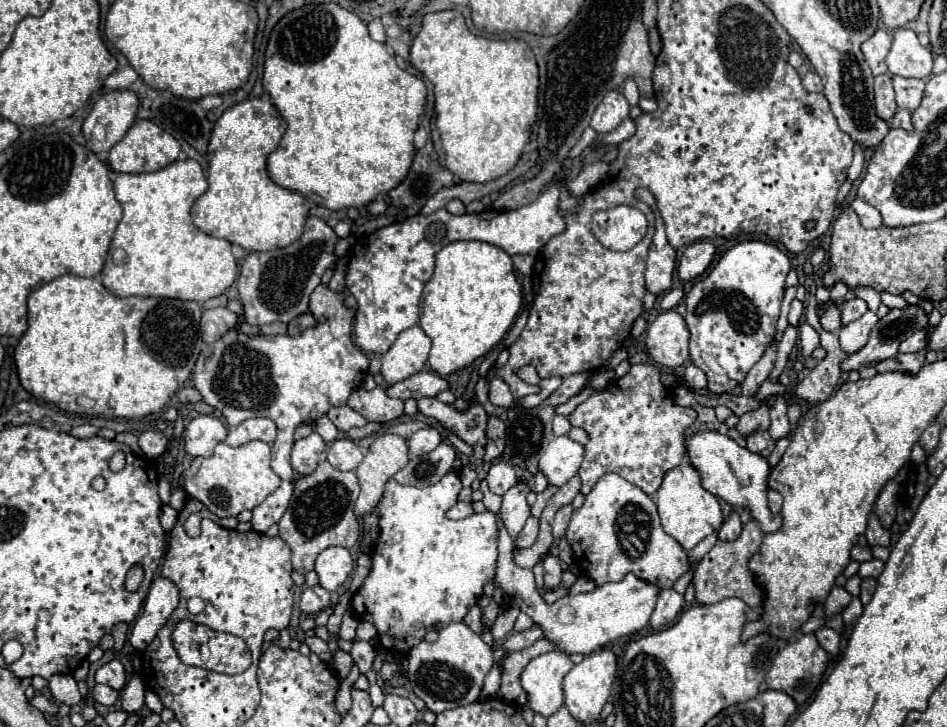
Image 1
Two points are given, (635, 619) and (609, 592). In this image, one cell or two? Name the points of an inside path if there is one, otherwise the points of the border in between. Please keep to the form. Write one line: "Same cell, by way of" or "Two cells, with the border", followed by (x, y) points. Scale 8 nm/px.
Same cell, by way of (627, 601)

